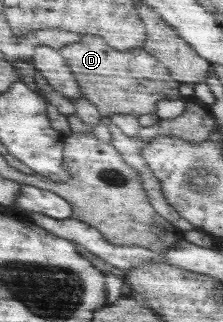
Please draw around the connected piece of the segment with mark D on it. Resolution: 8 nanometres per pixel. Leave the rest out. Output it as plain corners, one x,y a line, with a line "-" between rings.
85,33
80,42
68,44
57,52
62,54
64,61
70,66
83,98
94,104
102,118
116,114
128,114
139,118
141,115
156,113
158,103
164,99
183,98
179,92
182,84
150,53
138,49
122,52
120,49
111,48
100,35

